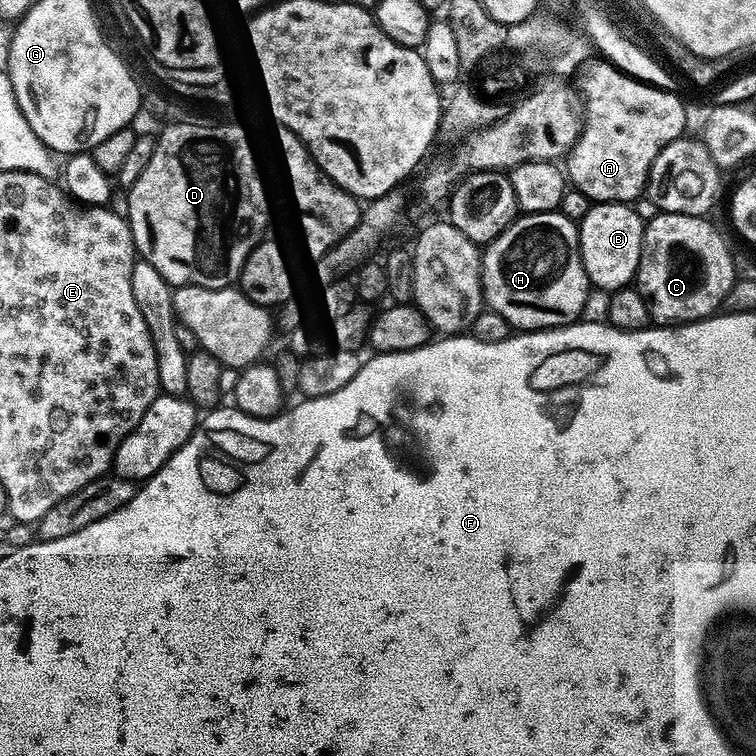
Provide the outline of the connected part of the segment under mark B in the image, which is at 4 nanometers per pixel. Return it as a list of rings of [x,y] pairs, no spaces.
[[[596,202],[589,213],[578,222],[580,230],[580,253],[582,266],[588,275],[589,285],[615,292],[621,286],[628,286],[636,278],[636,261],[642,258],[642,238],[645,222],[640,220],[633,205],[628,202]]]

